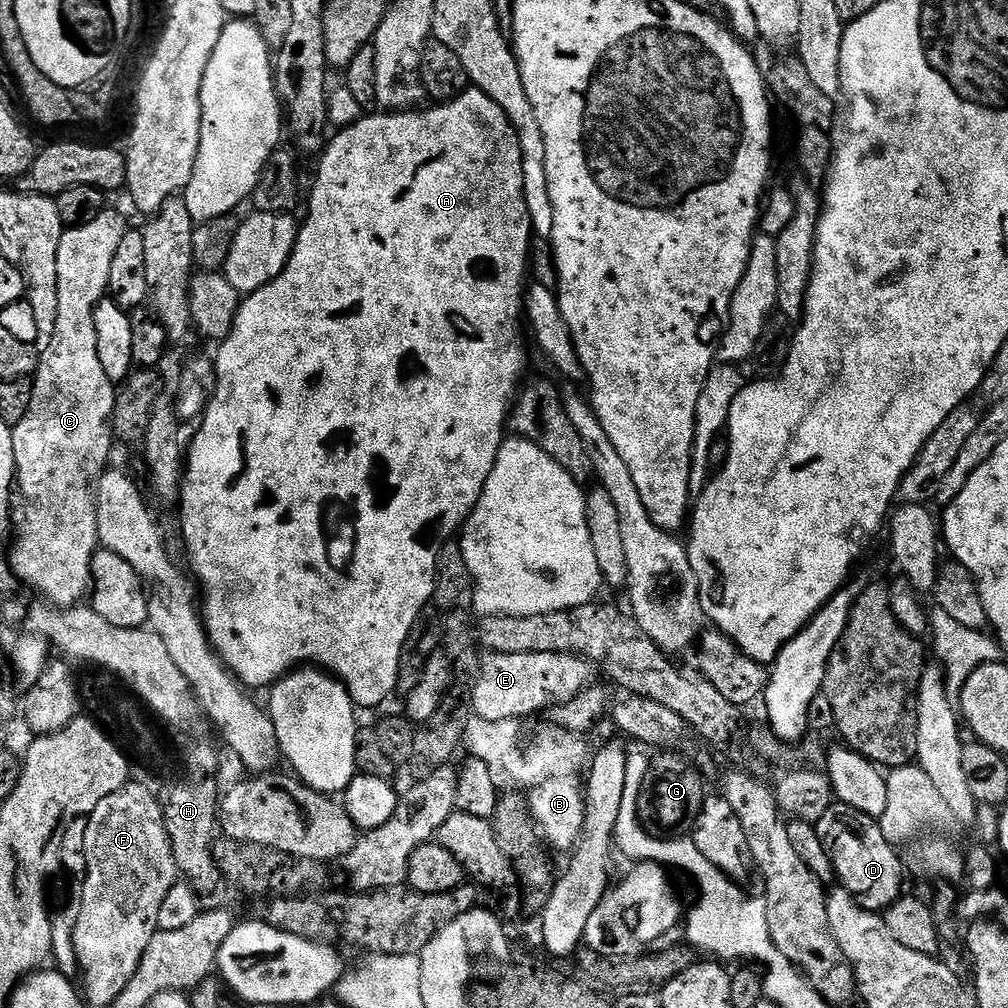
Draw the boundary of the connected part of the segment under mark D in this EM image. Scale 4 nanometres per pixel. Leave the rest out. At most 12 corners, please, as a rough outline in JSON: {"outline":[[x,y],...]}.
{"outline":[[834,802],[815,826],[839,883],[880,914],[905,891],[897,845]]}

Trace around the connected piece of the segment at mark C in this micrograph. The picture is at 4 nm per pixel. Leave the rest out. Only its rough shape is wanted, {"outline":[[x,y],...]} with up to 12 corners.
{"outline":[[65,227],[58,326],[13,427],[10,567],[49,605],[92,587],[117,385],[94,314],[130,231]]}

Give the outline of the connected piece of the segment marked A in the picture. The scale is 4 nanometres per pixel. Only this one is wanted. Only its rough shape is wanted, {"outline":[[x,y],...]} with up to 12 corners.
{"outline":[[469,87],[319,157],[178,505],[245,689],[396,692],[534,233]]}

